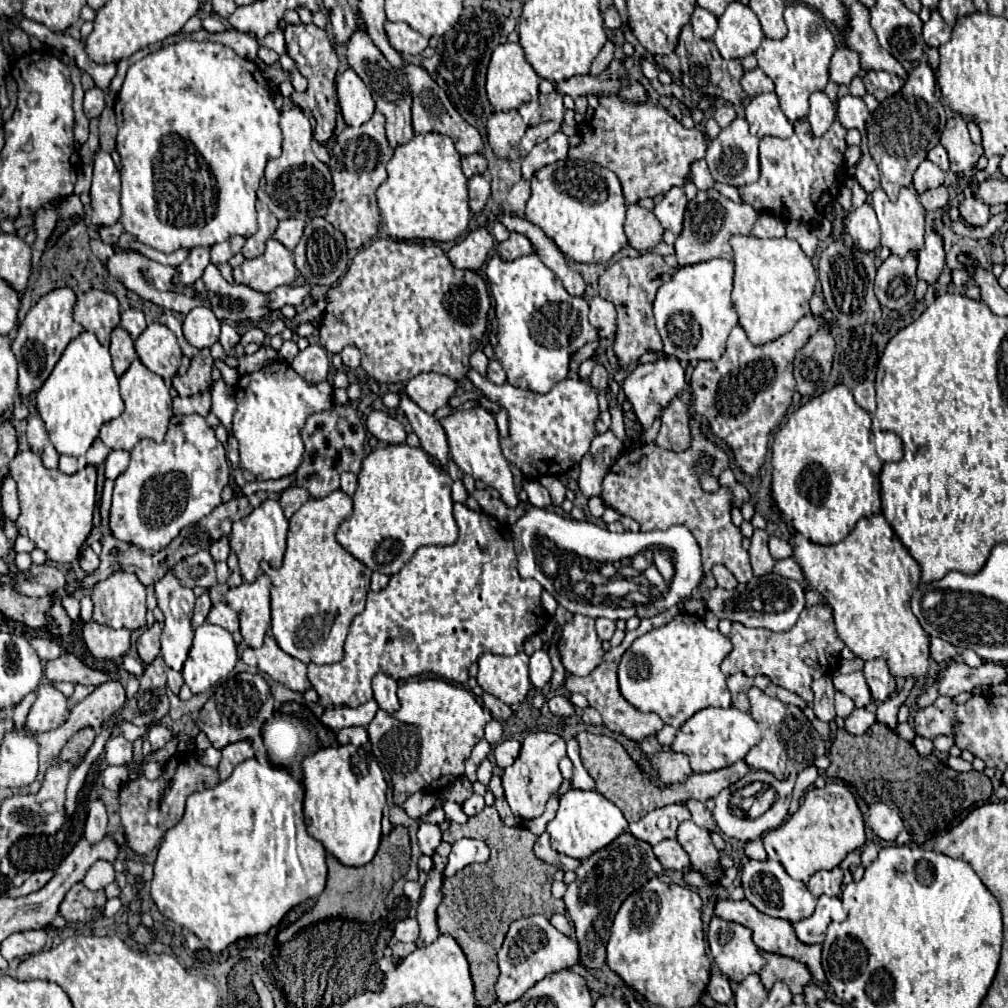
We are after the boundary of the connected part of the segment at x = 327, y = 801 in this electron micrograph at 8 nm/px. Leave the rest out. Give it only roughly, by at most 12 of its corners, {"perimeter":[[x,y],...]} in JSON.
{"perimeter":[[352,744],[302,762],[306,830],[344,866],[380,844],[388,784]]}

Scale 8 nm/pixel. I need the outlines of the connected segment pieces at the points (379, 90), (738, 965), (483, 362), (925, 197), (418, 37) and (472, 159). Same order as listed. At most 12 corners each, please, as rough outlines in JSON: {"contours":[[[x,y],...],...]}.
{"contours":[[[366,30],[348,64],[372,90],[392,148],[412,140],[410,84]],[[712,916],[708,944],[732,982],[766,964],[752,932]],[[482,350],[470,356],[470,366],[486,376],[488,358]],[[938,186],[920,194],[926,210],[940,210],[948,204],[948,188]],[[388,22],[390,46],[400,54],[420,54],[428,46],[422,34],[404,22]],[[480,154],[462,158],[466,178],[486,172],[486,158]]]}

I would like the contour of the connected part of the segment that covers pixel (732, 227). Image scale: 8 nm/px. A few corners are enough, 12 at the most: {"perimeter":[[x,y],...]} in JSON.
{"perimeter":[[714,188],[688,202],[678,266],[732,260],[758,212]]}

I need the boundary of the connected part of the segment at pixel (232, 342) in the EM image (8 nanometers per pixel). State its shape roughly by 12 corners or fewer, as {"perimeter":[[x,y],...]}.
{"perimeter":[[222,324],[220,344],[226,356],[240,342],[238,332]]}

